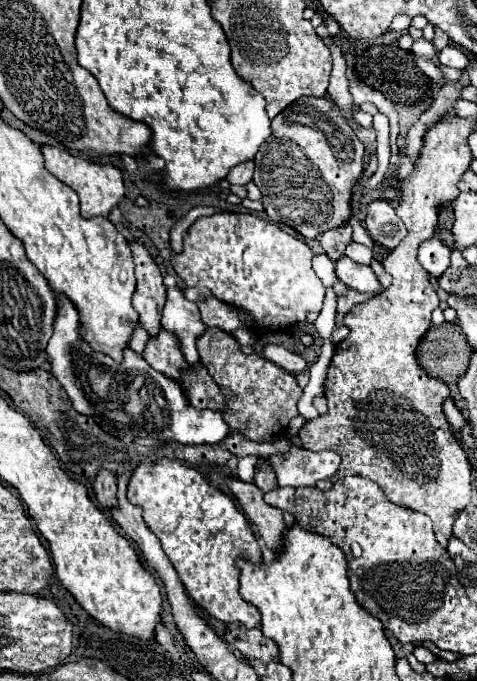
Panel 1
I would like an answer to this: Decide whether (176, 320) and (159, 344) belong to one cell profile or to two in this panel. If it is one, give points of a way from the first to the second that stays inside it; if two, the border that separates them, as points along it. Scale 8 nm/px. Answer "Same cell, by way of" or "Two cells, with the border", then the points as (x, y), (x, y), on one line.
Two cells, with the border (161, 328), (172, 331), (173, 334), (177, 335), (181, 343), (182, 353), (184, 353), (189, 366)

